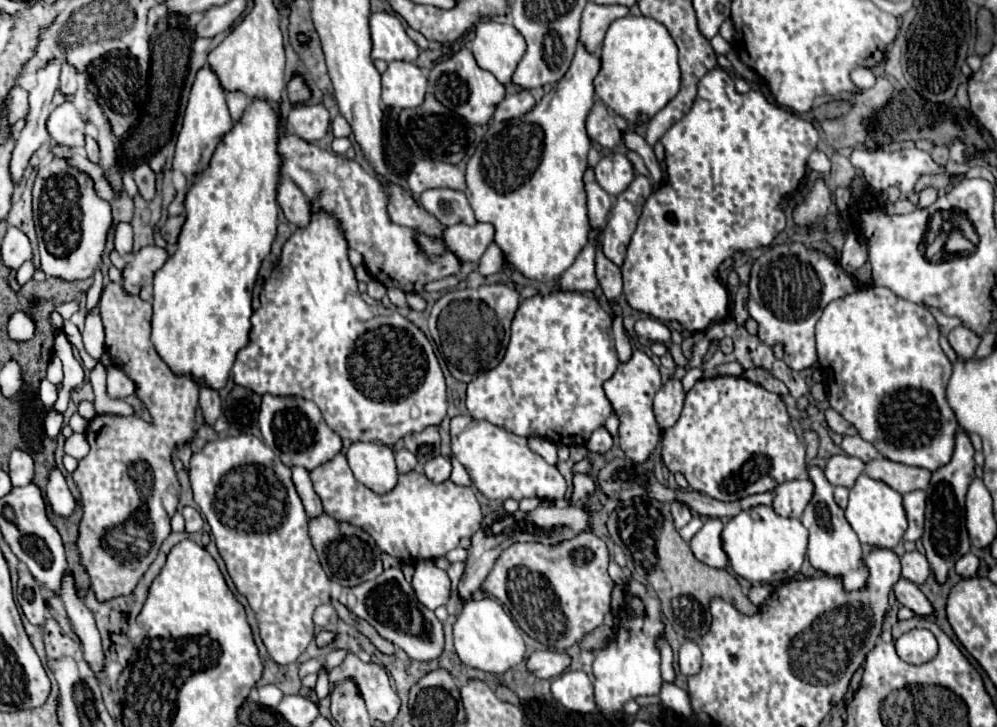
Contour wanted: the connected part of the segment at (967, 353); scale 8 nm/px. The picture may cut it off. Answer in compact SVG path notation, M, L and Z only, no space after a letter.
M957 326L951 334L949 334L949 344L953 346L953 350L957 352L959 358L967 360L967 358L973 358L975 356L975 350L979 346L981 338L971 332L969 328L963 328L963 326Z

